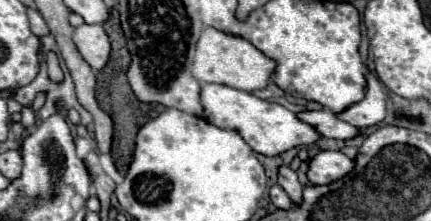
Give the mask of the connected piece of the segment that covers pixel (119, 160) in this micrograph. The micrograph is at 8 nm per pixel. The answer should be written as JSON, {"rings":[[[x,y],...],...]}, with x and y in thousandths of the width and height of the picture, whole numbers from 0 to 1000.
{"rings":[[[265,81],[255,100],[241,109],[241,136],[260,190],[260,253],[251,271],[251,299],[241,299],[237,317],[223,326],[223,353],[227,353],[227,407],[223,407],[223,443],[227,443],[227,471],[232,489],[265,543],[265,643],[260,643],[260,715],[265,715],[265,742],[274,760],[274,778],[288,796],[302,733],[306,733],[306,697],[311,697],[311,624],[325,588],[325,570],[334,570],[339,552],[348,552],[357,525],[367,525],[381,480],[367,480],[367,471],[334,471],[325,462],[311,425],[306,425],[306,398],[297,389],[297,362],[292,362],[292,317],[302,299],[302,244],[292,217],[292,181],[288,181],[288,154],[283,154],[283,127],[278,118],[265,118]]]}

